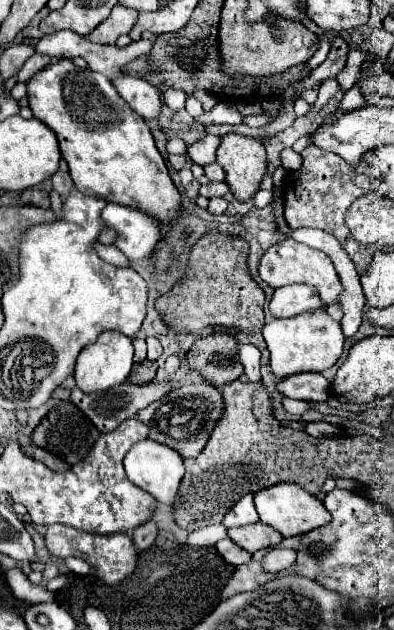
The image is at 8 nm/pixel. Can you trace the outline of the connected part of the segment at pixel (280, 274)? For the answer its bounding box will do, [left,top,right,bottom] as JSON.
[258,240,342,304]

